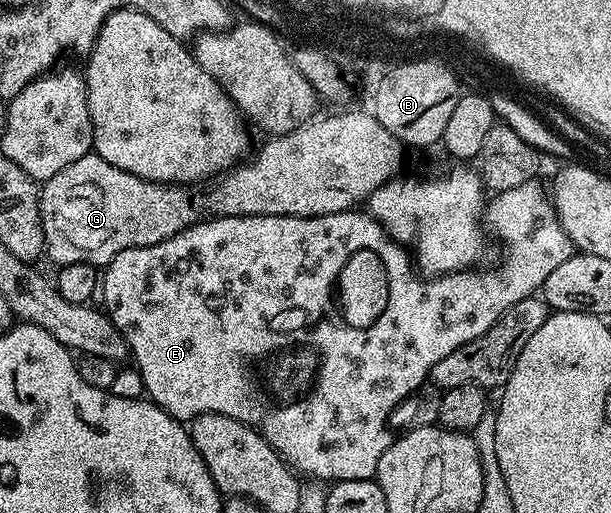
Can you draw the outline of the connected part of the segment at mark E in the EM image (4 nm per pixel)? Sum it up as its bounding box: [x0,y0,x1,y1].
[101,180,573,483]

